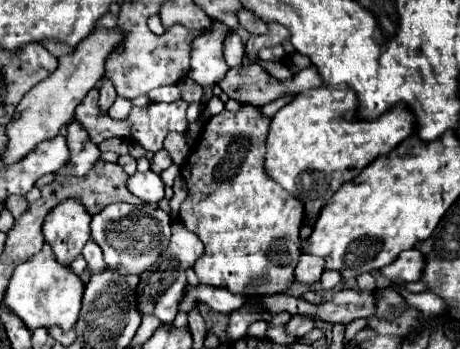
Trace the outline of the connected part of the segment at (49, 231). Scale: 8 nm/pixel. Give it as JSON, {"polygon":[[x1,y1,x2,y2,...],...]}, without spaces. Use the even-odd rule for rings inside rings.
{"polygon":[[66,199,66,203,58,203,58,207,46,215,44,239,52,245,62,265,70,265,90,239,90,219,90,213,78,199]]}

